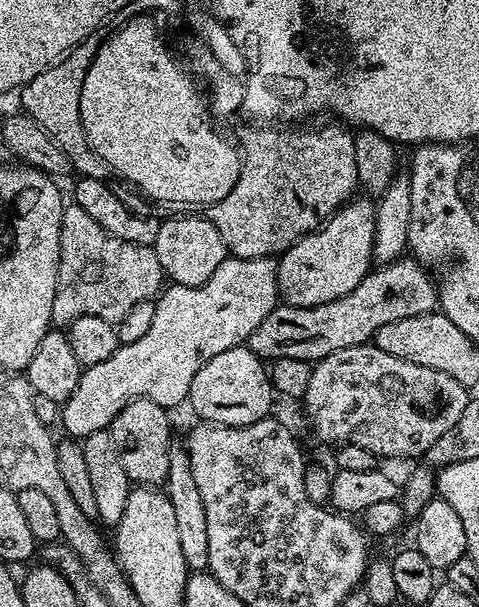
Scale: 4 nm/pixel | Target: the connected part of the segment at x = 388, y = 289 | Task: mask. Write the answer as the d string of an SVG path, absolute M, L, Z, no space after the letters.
M401 257L369 270L366 278L354 289L350 289L346 297L326 301L326 305L277 305L269 315L262 317L262 323L250 333L246 345L265 361L294 357L311 364L343 347L375 340L382 325L390 325L407 315L424 315L428 311L437 310L437 307L438 287L433 276L415 259Z

